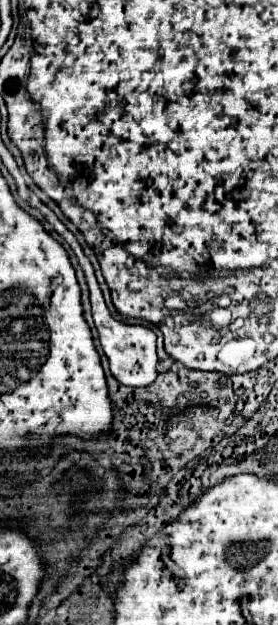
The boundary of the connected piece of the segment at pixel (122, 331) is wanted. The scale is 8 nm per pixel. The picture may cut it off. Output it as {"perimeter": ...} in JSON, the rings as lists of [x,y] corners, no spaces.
{"perimeter":[[[33,200],[31,202],[33,208],[39,208],[41,214],[47,218],[47,222],[67,240],[67,244],[73,248],[85,276],[87,276],[87,284],[89,284],[89,292],[91,292],[91,306],[93,306],[93,320],[95,320],[95,326],[97,326],[97,332],[99,332],[99,340],[101,340],[101,348],[105,352],[105,356],[109,358],[109,364],[111,364],[111,374],[125,386],[133,386],[133,388],[139,388],[139,386],[149,386],[151,382],[155,382],[157,378],[157,348],[155,348],[155,332],[147,326],[141,326],[141,324],[125,324],[117,318],[111,316],[109,308],[105,306],[105,300],[103,300],[103,294],[101,294],[101,288],[97,284],[97,278],[95,278],[95,270],[89,262],[89,258],[85,256],[81,244],[77,242],[77,238],[73,236],[73,232],[55,216],[53,210],[49,210],[41,200]]]}

